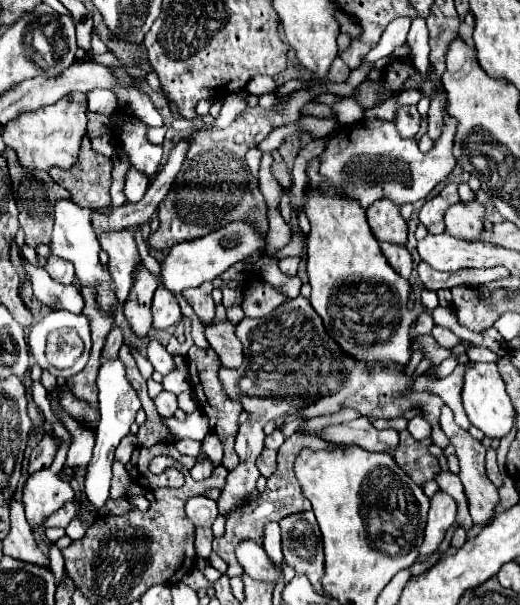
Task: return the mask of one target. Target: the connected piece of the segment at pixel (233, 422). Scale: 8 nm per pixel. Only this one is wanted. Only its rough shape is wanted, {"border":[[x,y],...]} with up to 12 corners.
{"border":[[189,348],[189,382],[211,432],[225,450],[223,466],[239,464],[234,444],[239,402],[221,390],[221,360],[211,348]]}

